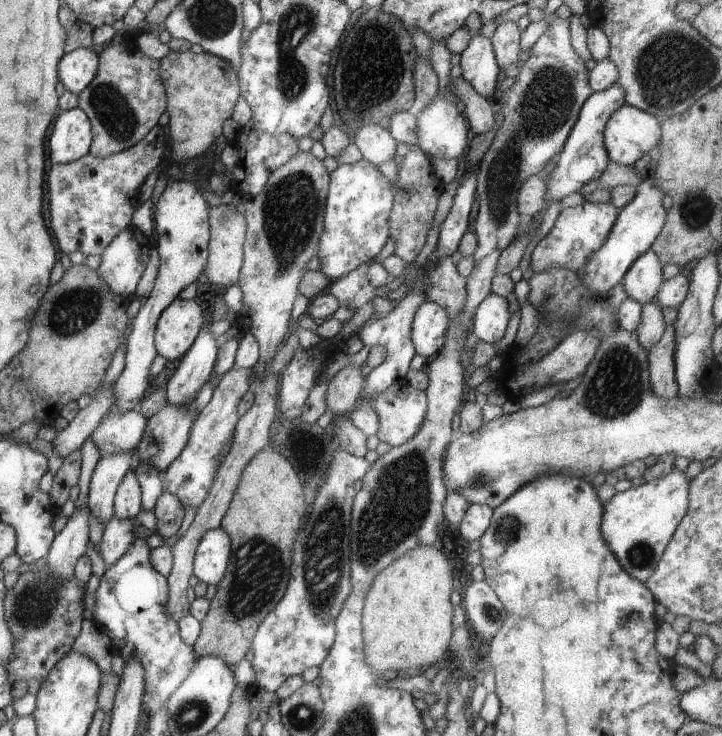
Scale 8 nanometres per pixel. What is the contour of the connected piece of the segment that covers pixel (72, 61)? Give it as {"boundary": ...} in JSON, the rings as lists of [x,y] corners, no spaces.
{"boundary":[[[76,48],[59,60],[59,80],[67,91],[78,96],[95,77],[98,61],[97,49]]]}

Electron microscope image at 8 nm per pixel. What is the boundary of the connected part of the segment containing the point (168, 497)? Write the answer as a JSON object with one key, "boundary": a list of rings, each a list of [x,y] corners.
{"boundary":[[[162,492],[157,498],[153,514],[155,514],[155,529],[161,537],[173,536],[179,529],[183,518],[183,506],[172,494]]]}

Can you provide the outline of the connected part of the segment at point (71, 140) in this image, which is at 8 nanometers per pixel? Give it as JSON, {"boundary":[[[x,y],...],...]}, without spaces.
{"boundary":[[[78,107],[57,112],[57,114],[59,116],[55,118],[53,130],[51,130],[49,140],[47,140],[47,144],[51,146],[49,148],[49,160],[53,164],[66,164],[88,154],[92,142],[91,126],[83,110],[80,110]]]}

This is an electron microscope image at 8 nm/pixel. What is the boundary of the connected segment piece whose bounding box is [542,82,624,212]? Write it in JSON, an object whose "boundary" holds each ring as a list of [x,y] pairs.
{"boundary":[[[616,84],[604,89],[602,92],[592,93],[581,106],[577,121],[573,124],[569,135],[564,141],[563,147],[557,156],[557,165],[545,182],[542,200],[543,212],[551,203],[561,201],[566,195],[578,193],[580,188],[591,180],[597,180],[602,171],[608,166],[607,152],[603,147],[602,131],[611,114],[624,104],[622,89]]]}

